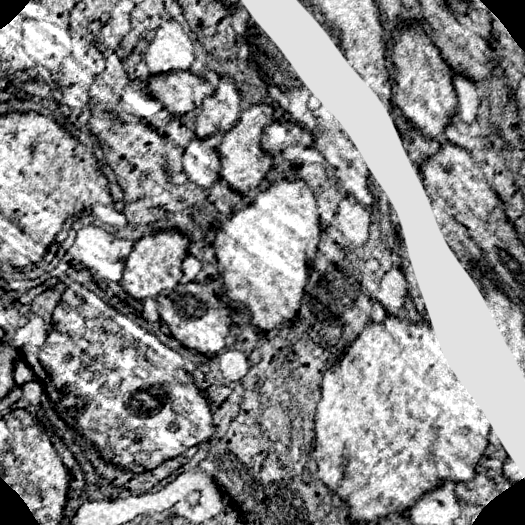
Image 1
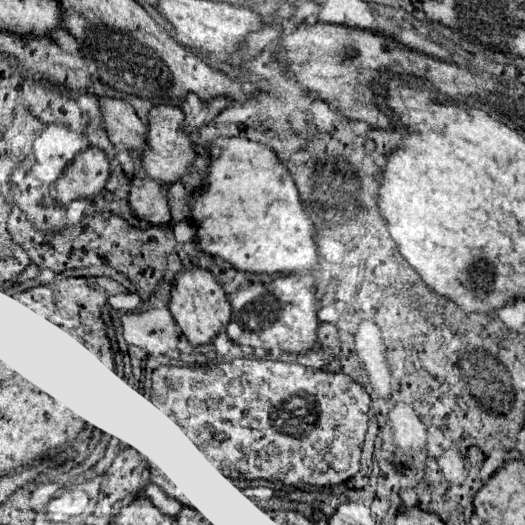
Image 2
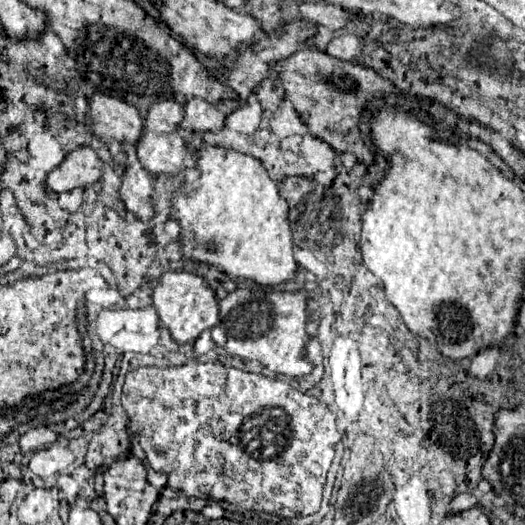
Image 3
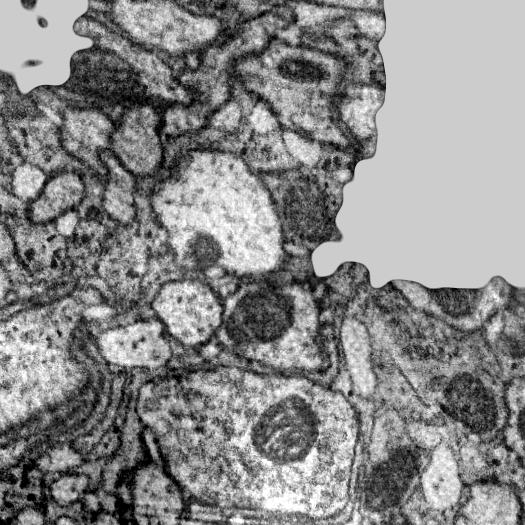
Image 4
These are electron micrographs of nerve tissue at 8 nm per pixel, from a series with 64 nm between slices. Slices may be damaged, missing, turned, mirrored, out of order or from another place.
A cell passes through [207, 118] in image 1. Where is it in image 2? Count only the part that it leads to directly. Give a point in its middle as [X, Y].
[125, 129]

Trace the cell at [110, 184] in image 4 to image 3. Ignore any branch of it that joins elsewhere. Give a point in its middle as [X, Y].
[136, 183]

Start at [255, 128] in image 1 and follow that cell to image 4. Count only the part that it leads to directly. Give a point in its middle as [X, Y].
[136, 143]

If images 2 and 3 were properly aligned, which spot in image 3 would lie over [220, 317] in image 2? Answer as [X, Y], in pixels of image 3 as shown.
[207, 320]

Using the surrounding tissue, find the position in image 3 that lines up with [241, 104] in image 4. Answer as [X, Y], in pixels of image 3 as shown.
[260, 103]

